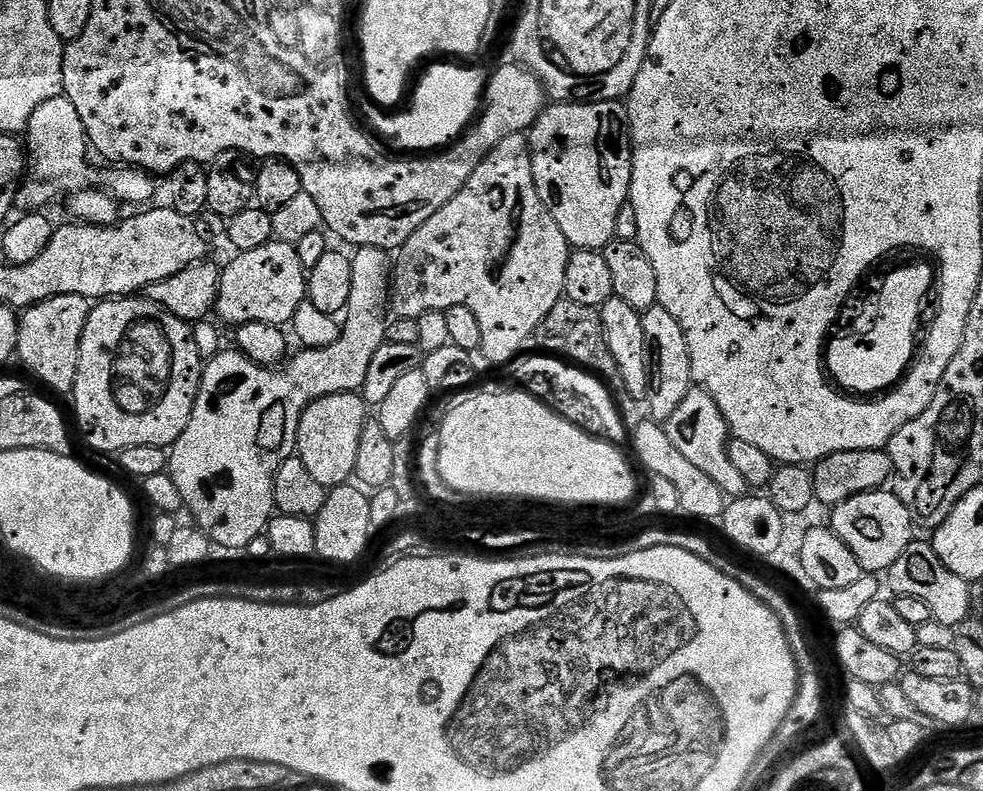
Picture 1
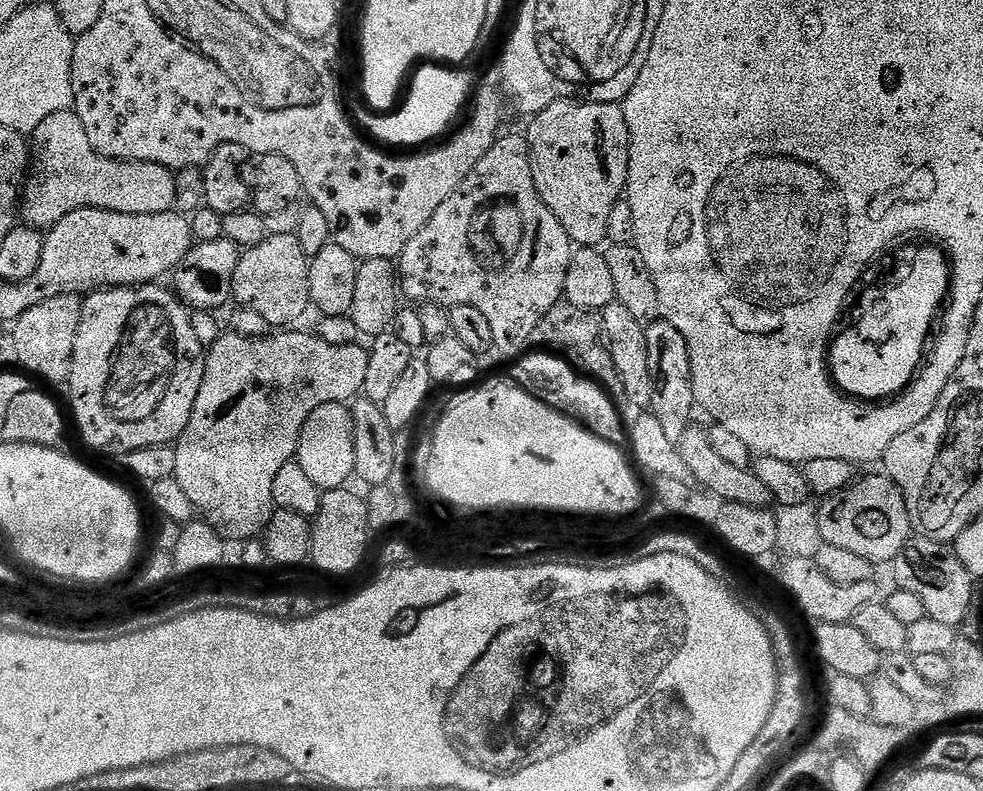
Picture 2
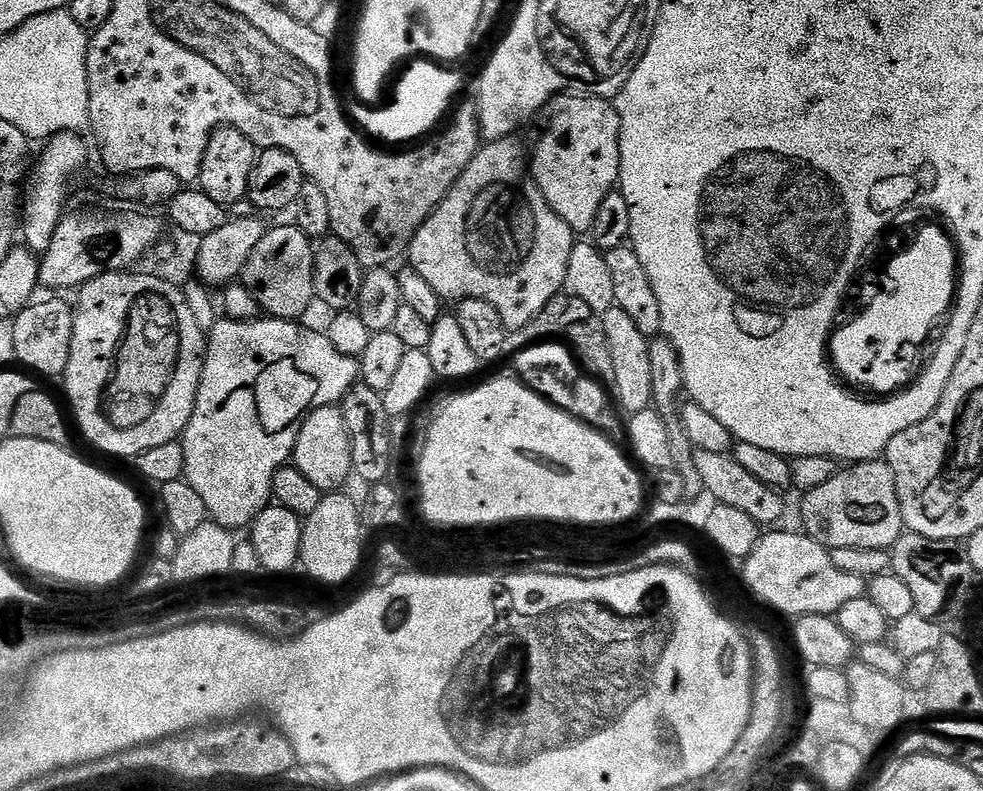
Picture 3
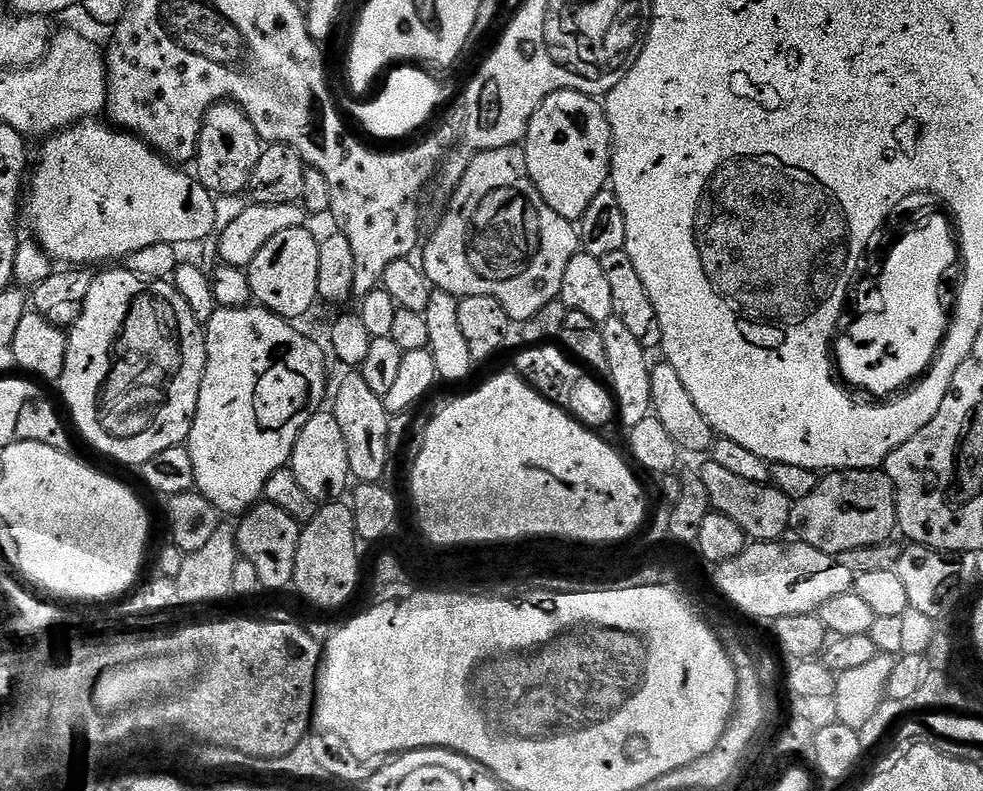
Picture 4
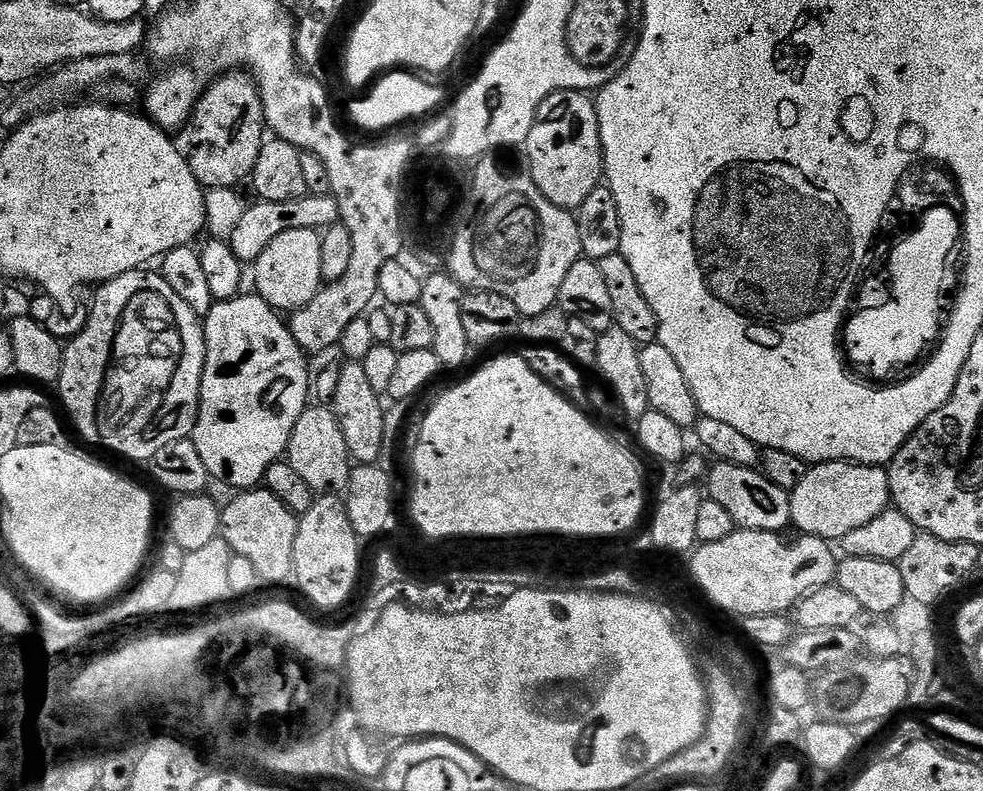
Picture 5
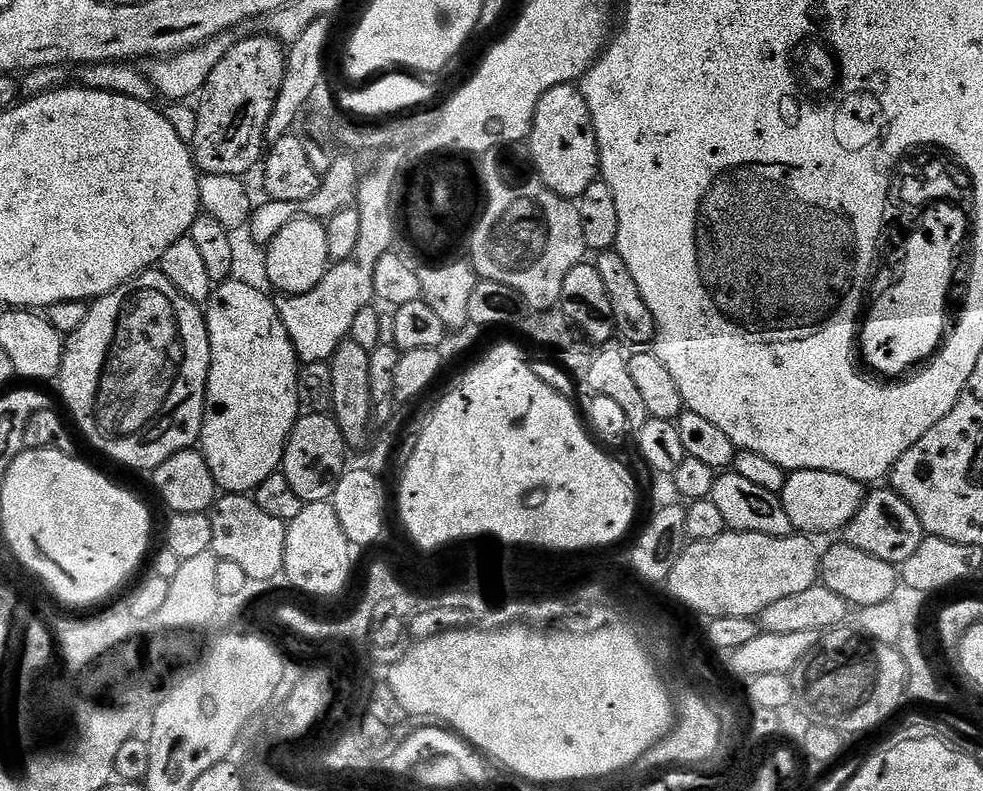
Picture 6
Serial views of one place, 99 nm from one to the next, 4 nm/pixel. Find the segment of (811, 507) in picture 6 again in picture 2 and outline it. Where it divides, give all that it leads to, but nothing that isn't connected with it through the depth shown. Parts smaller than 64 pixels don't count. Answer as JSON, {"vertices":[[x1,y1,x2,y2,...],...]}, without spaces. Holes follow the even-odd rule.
{"vertices":[[879,475,857,479,842,491,821,499,815,509,818,534,823,543,838,546,838,550,850,550,850,554,866,558,873,566,891,565,909,543,908,532,913,531,906,502,896,484,887,475]]}

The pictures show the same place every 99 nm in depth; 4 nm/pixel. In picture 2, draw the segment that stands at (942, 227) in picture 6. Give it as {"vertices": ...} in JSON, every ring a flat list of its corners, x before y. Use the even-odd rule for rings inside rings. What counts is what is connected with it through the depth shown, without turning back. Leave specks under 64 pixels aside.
{"vertices":[[920,252,916,268,908,268,899,279,906,288,896,290,906,294,896,294,892,301,881,303,880,312,872,310,861,315,855,323,845,327,848,329,841,336,839,333,831,341,830,376,835,387,849,397,864,402,880,402,895,397,912,383,921,367,932,319,935,316,937,319,942,308,936,295,944,292,944,260,940,260,936,252]]}

